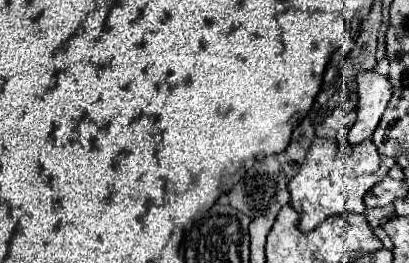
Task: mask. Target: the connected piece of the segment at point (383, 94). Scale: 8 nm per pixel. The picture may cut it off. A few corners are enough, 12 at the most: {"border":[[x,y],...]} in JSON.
{"border":[[357,75],[357,121],[343,147],[369,139],[391,99],[387,77]]}

